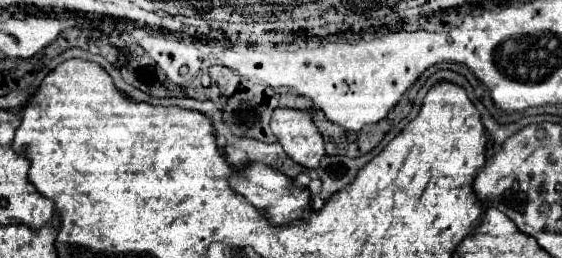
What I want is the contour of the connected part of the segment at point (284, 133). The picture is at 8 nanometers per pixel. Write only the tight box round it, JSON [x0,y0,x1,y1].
[272,109,324,169]

